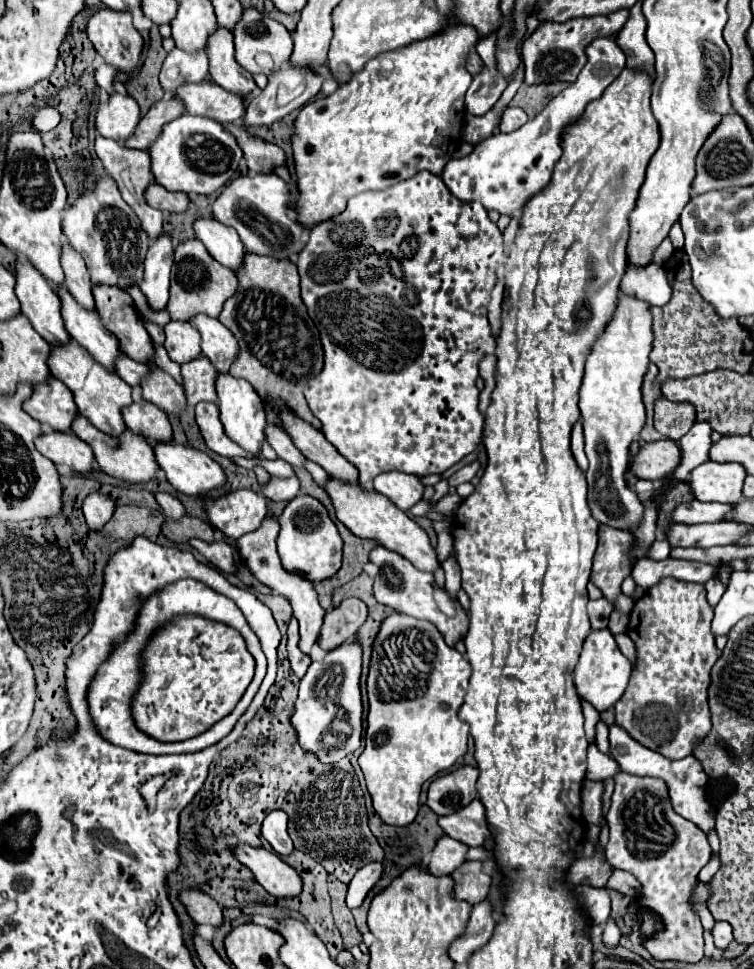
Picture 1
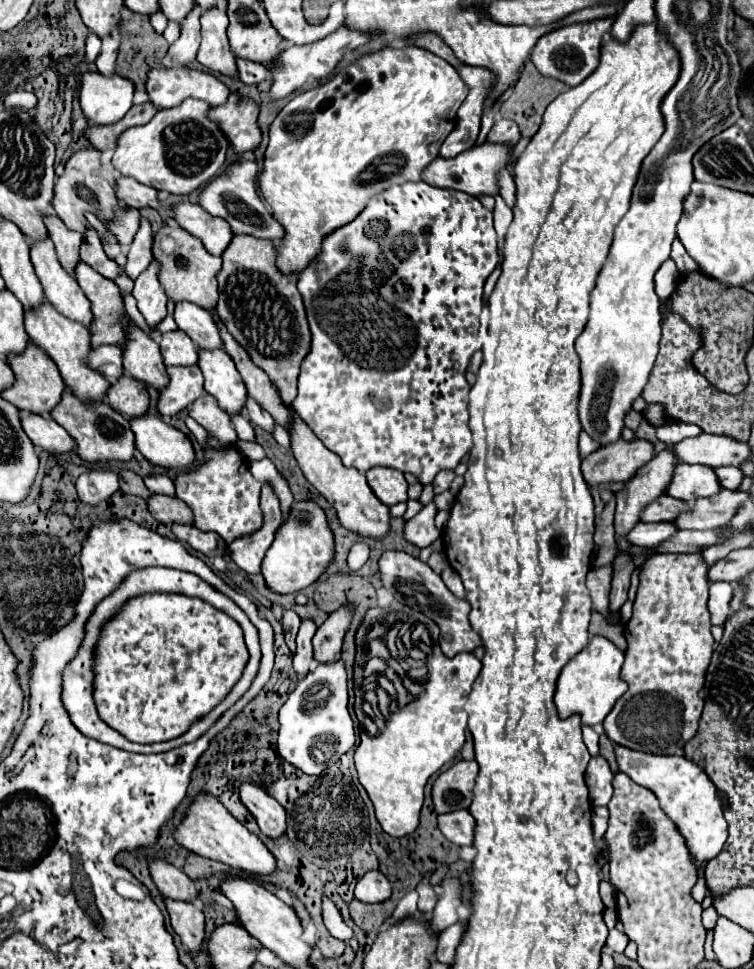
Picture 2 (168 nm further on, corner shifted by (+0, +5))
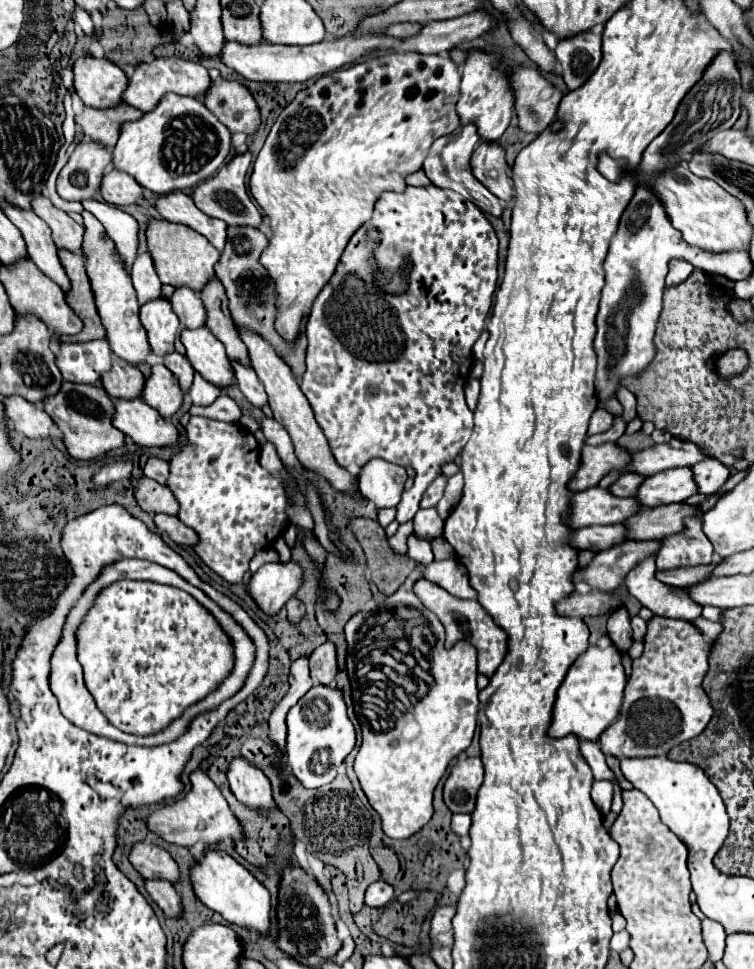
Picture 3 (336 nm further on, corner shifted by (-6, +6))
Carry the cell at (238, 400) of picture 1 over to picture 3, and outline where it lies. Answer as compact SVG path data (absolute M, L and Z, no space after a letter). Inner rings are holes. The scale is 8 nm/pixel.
M207 327L199 329L183 329L181 341L187 349L187 357L191 359L193 369L209 383L219 389L227 389L235 383L235 373L231 369L231 361L225 353L223 343L215 339L215 335Z

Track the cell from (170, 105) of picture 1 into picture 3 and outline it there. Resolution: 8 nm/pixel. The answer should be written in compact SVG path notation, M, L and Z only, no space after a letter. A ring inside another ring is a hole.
M119 103L111 111L95 111L93 107L85 107L75 121L81 125L83 133L91 137L95 143L103 147L113 147L119 137L119 129L127 121L137 121L143 117L143 111L135 111L135 107L127 103Z

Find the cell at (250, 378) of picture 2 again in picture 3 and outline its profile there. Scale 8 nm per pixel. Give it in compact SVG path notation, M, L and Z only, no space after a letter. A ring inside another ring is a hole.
M211 279L211 283L207 283L207 287L201 291L201 299L203 299L203 305L207 309L207 327L209 327L209 331L225 345L227 355L233 361L251 367L247 347L239 339L239 333L237 333L235 323L231 319L231 313L227 309L225 289L219 283L219 279Z

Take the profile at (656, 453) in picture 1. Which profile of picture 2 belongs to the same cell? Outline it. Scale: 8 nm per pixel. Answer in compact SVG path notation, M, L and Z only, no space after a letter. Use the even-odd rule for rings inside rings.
M617 440L585 458L581 462L581 472L589 486L605 482L627 482L633 472L637 472L653 456L653 444L647 440Z

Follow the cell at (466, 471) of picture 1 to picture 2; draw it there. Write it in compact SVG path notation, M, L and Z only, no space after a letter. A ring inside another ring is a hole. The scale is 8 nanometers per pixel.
M445 470L445 472L437 474L435 480L433 480L433 492L435 492L435 494L445 492L445 490L451 486L451 480L453 480L453 478L455 478L455 472L453 472L453 470Z

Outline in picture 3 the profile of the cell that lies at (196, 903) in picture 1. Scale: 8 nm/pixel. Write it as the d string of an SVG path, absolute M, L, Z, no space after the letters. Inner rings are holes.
M149 843L133 845L129 861L145 879L165 879L169 883L179 883L177 863L165 849L157 845Z

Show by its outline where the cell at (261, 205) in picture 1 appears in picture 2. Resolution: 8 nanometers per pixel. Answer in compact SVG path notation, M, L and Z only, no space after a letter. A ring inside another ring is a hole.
M235 162L225 172L215 176L199 194L199 206L209 212L211 216L219 216L229 222L231 230L235 234L249 234L255 238L267 238L273 242L279 242L283 238L281 224L267 212L259 192L257 192L257 174L259 166L255 162Z

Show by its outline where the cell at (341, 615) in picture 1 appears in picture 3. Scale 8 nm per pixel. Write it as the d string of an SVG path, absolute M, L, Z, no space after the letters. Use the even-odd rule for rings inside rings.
M325 641L323 645L319 645L311 653L309 667L311 667L311 677L317 683L329 685L337 675L337 649L335 649L335 643Z

